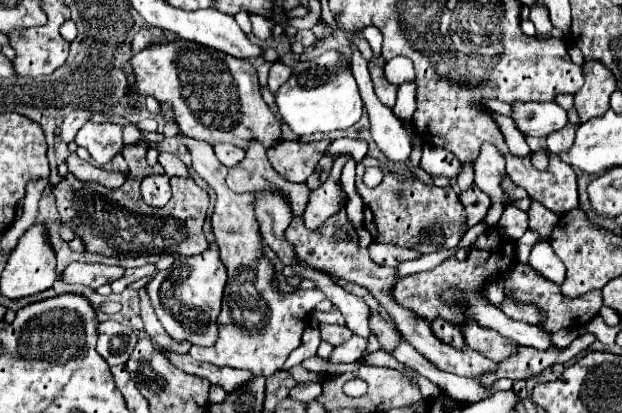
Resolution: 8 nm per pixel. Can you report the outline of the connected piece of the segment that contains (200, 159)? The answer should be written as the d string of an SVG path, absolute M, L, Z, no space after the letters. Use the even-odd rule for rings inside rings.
M187 139L185 145L193 157L193 169L199 177L203 177L215 191L217 203L211 217L215 241L221 251L221 261L227 267L227 287L229 293L223 297L223 307L219 313L219 337L211 347L193 345L189 355L197 361L215 363L219 367L227 365L233 369L247 369L253 375L273 375L279 371L289 353L301 345L301 335L307 327L309 313L317 307L317 303L325 301L321 289L307 289L295 293L277 293L271 287L273 265L269 259L261 257L261 241L259 241L259 223L253 211L253 195L251 193L235 193L227 187L225 177L229 167L225 167L213 151L213 145L205 141Z

